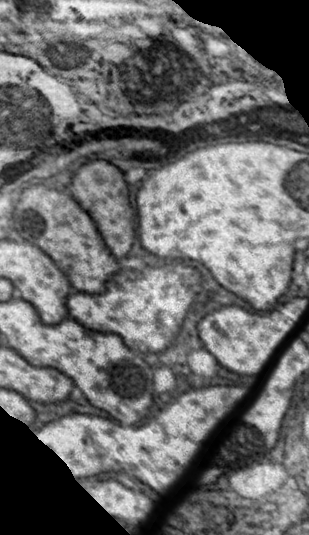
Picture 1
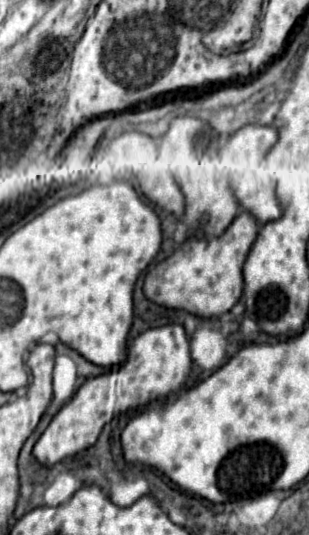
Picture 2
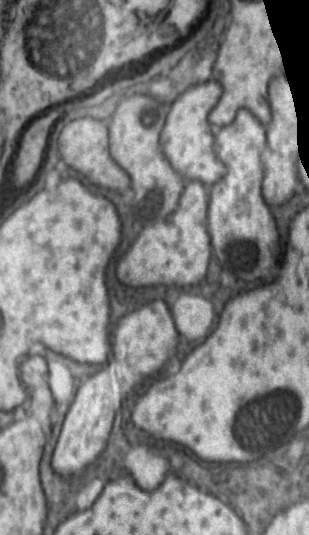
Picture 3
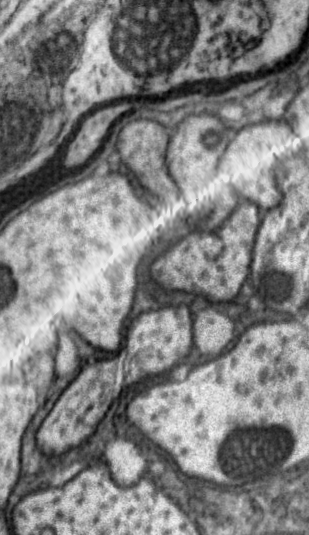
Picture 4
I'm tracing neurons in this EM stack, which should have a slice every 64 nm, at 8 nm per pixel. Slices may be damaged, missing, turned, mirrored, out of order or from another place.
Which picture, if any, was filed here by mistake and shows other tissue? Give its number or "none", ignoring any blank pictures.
none

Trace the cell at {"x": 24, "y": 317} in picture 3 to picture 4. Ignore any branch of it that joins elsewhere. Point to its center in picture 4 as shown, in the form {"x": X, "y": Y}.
{"x": 63, "y": 265}

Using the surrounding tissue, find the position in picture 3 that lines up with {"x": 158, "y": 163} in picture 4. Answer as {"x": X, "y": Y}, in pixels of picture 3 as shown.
{"x": 103, "y": 157}

